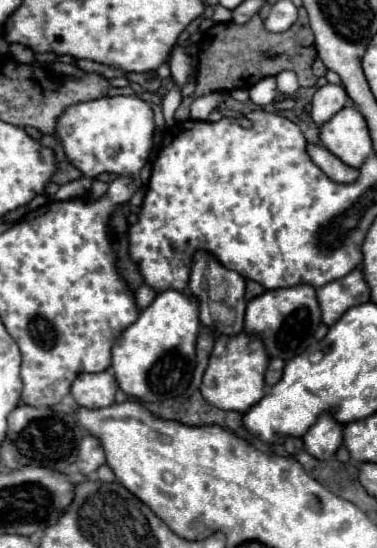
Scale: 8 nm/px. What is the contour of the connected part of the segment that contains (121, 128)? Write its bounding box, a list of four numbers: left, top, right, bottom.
[56,96,154,178]

